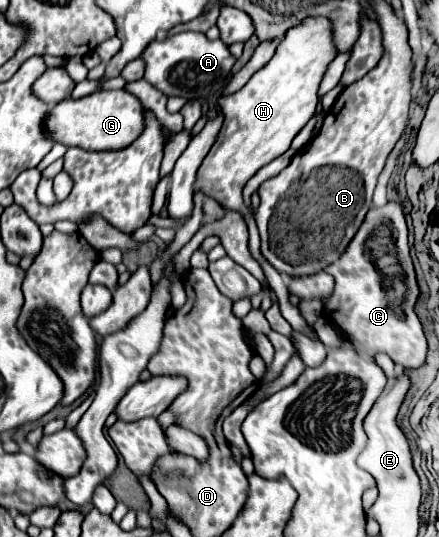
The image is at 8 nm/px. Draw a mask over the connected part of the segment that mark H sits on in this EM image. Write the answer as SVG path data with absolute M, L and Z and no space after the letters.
M306 17L300 25L294 25L286 33L274 57L260 71L256 71L240 91L224 95L220 99L224 125L220 129L216 143L212 145L210 153L202 163L196 181L196 189L204 189L208 197L214 197L226 209L236 209L244 217L249 232L250 252L260 263L271 290L277 295L281 314L294 330L302 333L310 333L308 326L297 307L290 304L283 277L261 254L260 236L254 221L254 213L250 213L250 209L244 205L242 187L260 167L264 167L278 155L286 153L294 137L300 133L300 129L314 117L316 107L320 103L318 95L320 83L324 79L328 65L338 55L332 29L334 25L326 17Z

